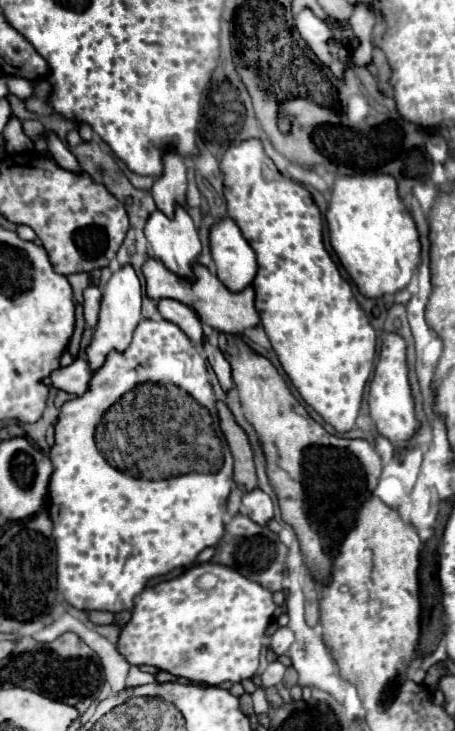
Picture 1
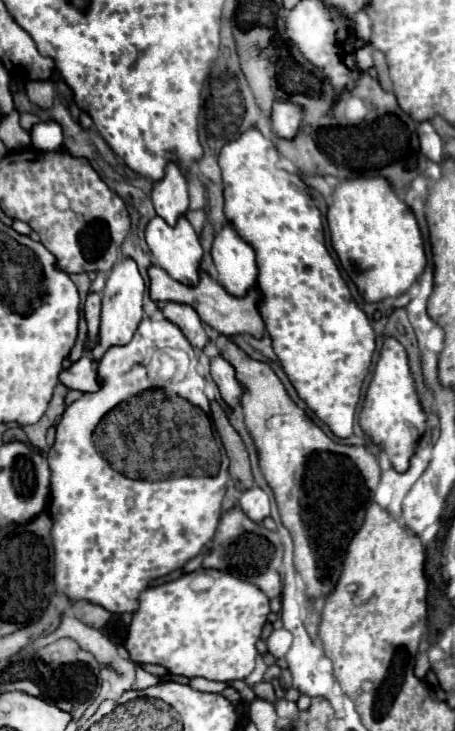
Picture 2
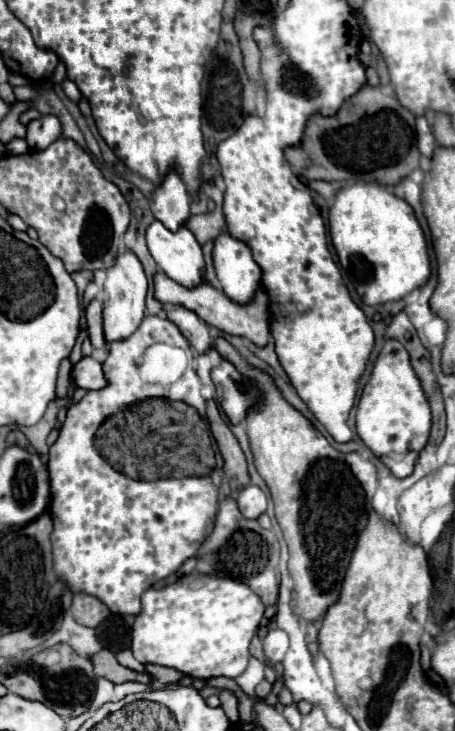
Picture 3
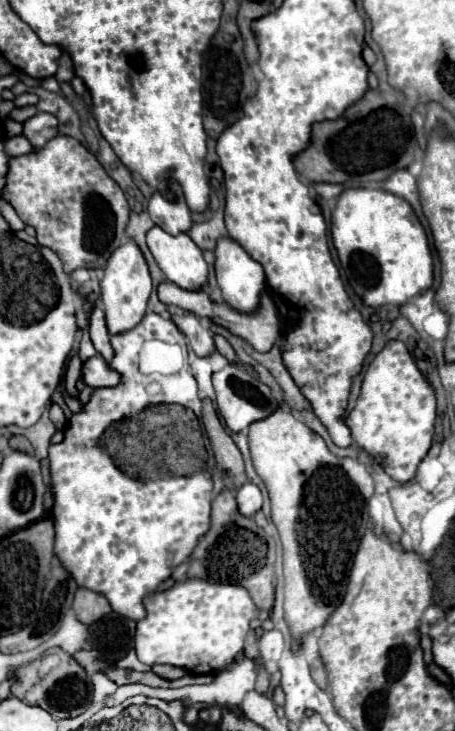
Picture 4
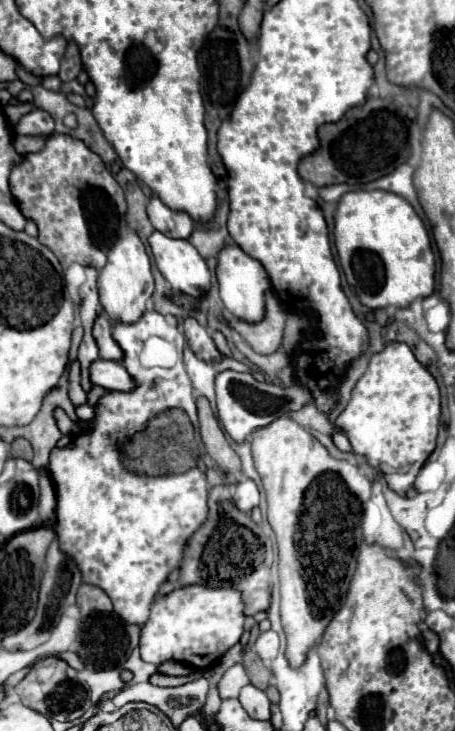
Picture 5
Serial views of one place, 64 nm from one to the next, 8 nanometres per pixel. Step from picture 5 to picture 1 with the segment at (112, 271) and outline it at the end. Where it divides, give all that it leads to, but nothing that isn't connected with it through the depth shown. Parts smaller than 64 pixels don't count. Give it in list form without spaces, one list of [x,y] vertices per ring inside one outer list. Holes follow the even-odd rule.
[[[126,264],[112,274],[112,278],[108,280],[108,284],[104,288],[104,294],[102,294],[100,320],[98,320],[92,344],[86,350],[88,364],[92,366],[92,370],[96,370],[96,368],[100,368],[100,364],[104,364],[110,350],[124,352],[124,348],[128,348],[128,344],[132,340],[132,334],[134,334],[134,328],[142,320],[140,306],[142,306],[142,284],[140,284],[134,268],[130,264]]]

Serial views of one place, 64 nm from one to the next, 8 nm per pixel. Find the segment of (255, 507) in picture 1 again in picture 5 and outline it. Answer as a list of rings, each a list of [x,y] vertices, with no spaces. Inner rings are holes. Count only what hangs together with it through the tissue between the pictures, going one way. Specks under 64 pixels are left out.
[[[244,476],[234,488],[234,504],[242,512],[250,512],[254,506],[258,506],[258,500],[260,500],[260,494],[258,494],[256,484]]]

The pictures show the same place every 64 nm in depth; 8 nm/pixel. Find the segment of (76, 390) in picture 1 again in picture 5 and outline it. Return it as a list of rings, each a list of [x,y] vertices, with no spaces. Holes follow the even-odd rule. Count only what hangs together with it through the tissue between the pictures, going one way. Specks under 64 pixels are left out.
[[[96,360],[90,368],[90,380],[92,384],[114,392],[132,392],[136,388],[136,380],[128,374],[128,370],[110,360]]]

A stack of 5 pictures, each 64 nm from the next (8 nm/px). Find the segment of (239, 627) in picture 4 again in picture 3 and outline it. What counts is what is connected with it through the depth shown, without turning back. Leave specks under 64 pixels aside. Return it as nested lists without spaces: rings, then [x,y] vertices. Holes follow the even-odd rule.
[[[190,574],[162,590],[150,588],[144,592],[142,612],[132,626],[132,652],[142,664],[170,666],[192,678],[234,678],[248,664],[248,646],[262,616],[264,604],[246,584]],[[194,582],[202,582],[202,586],[194,588]]]

